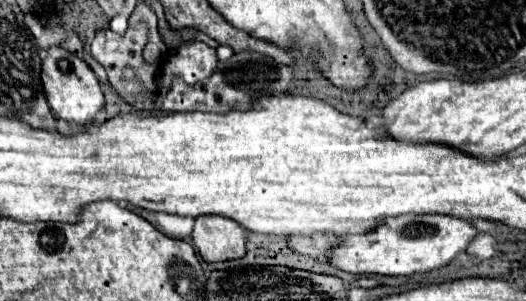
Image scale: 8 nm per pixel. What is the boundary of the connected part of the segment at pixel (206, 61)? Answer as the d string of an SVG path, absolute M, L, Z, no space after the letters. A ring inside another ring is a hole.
M200 42L194 44L182 44L182 48L170 52L164 58L164 78L162 78L162 88L166 90L174 78L182 78L186 84L200 82L208 78L216 64L216 50L214 48L200 48Z

